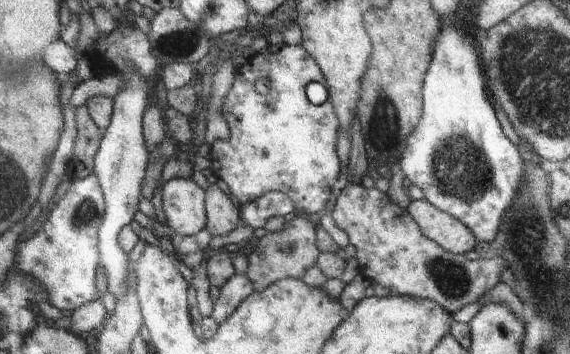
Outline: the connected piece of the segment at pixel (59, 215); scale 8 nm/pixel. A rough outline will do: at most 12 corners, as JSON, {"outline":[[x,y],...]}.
{"outline":[[96,173],[73,179],[18,269],[57,309],[100,299]]}

